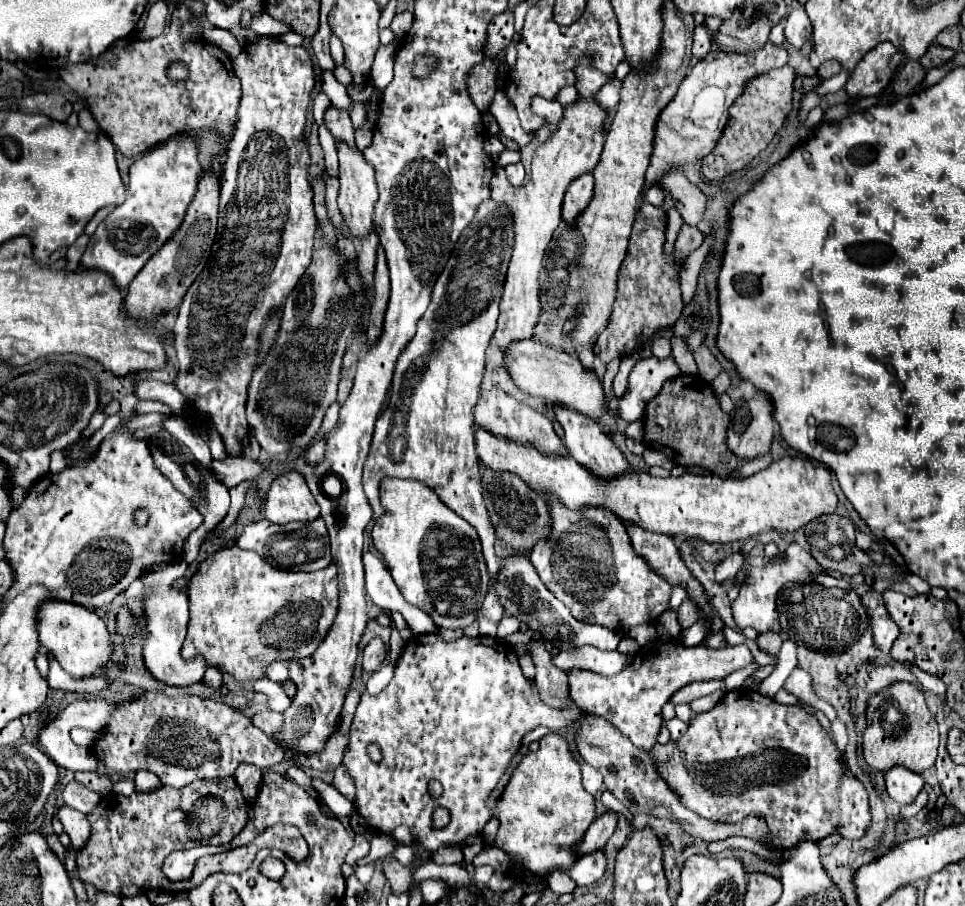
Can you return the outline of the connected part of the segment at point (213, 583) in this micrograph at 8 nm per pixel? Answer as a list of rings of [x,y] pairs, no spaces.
[[[225,546],[217,552],[213,552],[211,556],[207,556],[199,566],[197,566],[197,572],[193,574],[193,578],[189,580],[187,584],[187,596],[189,596],[189,628],[187,628],[187,636],[185,636],[185,644],[183,644],[183,652],[181,656],[185,660],[193,660],[197,656],[201,656],[207,666],[213,666],[217,670],[223,670],[227,672],[229,676],[233,676],[241,686],[249,684],[249,682],[255,682],[255,680],[261,680],[267,676],[267,666],[273,664],[273,662],[289,662],[289,660],[299,660],[299,658],[307,658],[311,656],[321,640],[327,636],[335,616],[337,616],[337,608],[339,608],[339,580],[337,580],[337,568],[335,564],[331,564],[329,568],[323,568],[319,572],[285,572],[285,570],[277,570],[277,568],[271,568],[257,552],[253,550],[241,550],[239,546]]]

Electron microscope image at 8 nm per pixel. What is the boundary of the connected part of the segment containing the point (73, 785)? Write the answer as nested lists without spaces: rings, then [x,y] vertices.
[[[73,780],[73,782],[69,782],[69,784],[65,786],[65,790],[63,790],[63,800],[65,800],[65,804],[69,804],[71,808],[75,808],[75,810],[79,810],[79,812],[83,812],[83,814],[89,814],[89,812],[97,806],[99,794],[95,794],[95,792],[83,788],[83,786],[79,786],[79,784]]]

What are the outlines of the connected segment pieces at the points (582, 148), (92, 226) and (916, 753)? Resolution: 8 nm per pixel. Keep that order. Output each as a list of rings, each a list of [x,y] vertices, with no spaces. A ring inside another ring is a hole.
[[[581,56],[577,68],[573,70],[577,80],[577,102],[563,108],[563,118],[557,124],[557,130],[547,142],[543,142],[531,162],[531,178],[523,188],[511,186],[505,170],[496,168],[491,179],[491,198],[495,202],[505,202],[515,220],[515,248],[509,262],[503,296],[501,296],[501,314],[495,330],[495,342],[499,348],[505,348],[517,338],[531,338],[533,328],[541,316],[539,306],[539,282],[537,276],[543,270],[543,258],[549,248],[549,240],[561,222],[561,200],[569,182],[585,172],[593,172],[605,144],[605,124],[609,110],[597,102],[597,92],[613,78],[605,72],[595,72],[593,56]]]
[[[107,206],[100,209],[91,221],[85,227],[84,233],[87,236],[92,236],[97,226],[116,208],[116,206]]]
[[[897,682],[869,700],[867,728],[863,732],[863,756],[869,768],[887,772],[893,766],[905,766],[919,774],[935,764],[937,746],[939,730],[935,716],[927,708],[925,694],[913,684]]]

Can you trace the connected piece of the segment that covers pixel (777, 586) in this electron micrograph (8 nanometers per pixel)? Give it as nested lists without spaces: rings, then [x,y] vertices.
[[[793,542],[787,546],[787,550],[783,552],[783,558],[779,562],[767,562],[761,568],[745,566],[743,572],[745,572],[745,578],[739,588],[739,596],[737,596],[737,600],[731,602],[733,620],[739,628],[755,628],[759,634],[765,634],[765,632],[781,632],[779,612],[777,612],[779,590],[789,582],[811,580],[811,576],[817,572],[823,572],[823,568],[815,562],[815,558],[805,548],[801,548],[799,544]]]

